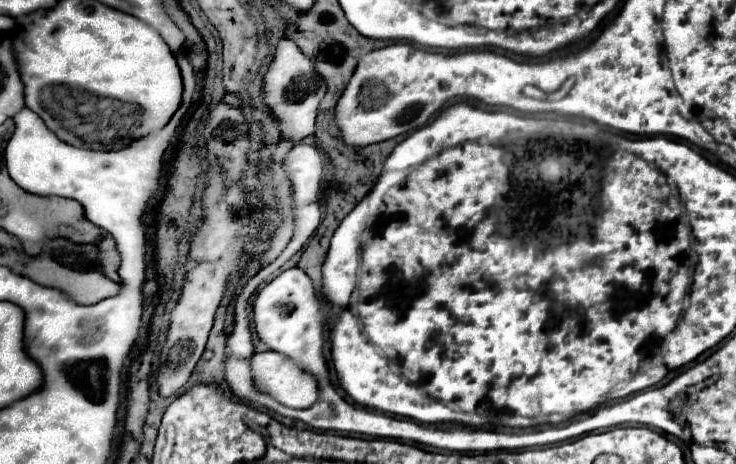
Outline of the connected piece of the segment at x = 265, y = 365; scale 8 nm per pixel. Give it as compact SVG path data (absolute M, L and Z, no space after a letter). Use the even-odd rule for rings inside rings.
M277 352L253 354L251 376L261 392L289 408L309 408L317 400L315 378Z

